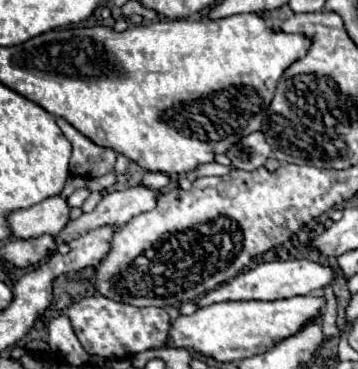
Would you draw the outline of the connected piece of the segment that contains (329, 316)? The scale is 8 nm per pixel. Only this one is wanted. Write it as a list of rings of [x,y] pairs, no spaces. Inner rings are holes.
[[[330,286],[325,287],[324,297],[327,299],[322,315],[322,330],[324,337],[340,337],[342,331],[337,325],[337,299]]]

